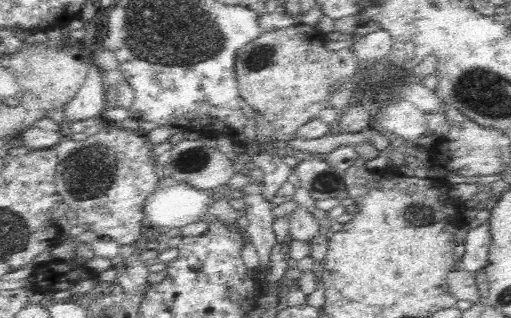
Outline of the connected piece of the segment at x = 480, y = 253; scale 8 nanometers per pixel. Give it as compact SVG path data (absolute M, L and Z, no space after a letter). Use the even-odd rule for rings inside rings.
M488 220L474 229L469 228L465 254L460 261L457 261L456 268L469 272L484 268L489 263L489 249L493 241L492 233L492 224Z

